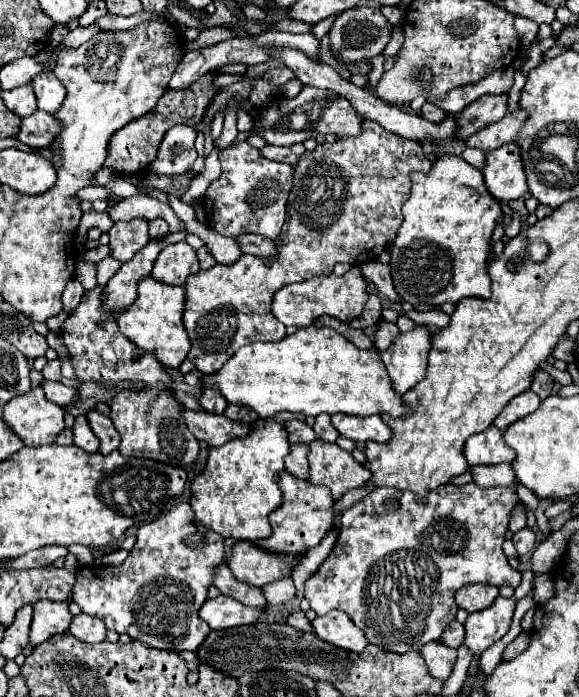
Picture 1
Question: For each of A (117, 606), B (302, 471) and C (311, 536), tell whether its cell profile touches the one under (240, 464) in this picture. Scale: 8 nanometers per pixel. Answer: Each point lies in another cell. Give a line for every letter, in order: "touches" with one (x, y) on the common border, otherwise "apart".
A: touches (193, 515)
B: touches (286, 455)
C: touches (275, 509)

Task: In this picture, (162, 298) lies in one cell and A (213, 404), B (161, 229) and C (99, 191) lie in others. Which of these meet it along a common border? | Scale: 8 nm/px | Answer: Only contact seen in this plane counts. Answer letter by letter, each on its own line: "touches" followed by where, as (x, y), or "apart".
A: apart
B: apart
C: apart

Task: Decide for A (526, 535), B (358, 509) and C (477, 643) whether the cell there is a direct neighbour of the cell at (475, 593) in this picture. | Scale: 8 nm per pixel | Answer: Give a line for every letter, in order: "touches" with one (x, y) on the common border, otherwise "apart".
A: apart
B: touches (472, 583)
C: touches (485, 607)

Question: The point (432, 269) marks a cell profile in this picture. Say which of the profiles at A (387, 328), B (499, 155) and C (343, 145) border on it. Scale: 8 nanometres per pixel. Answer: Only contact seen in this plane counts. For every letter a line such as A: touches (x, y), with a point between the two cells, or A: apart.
A: apart
B: touches (488, 188)
C: touches (408, 197)

